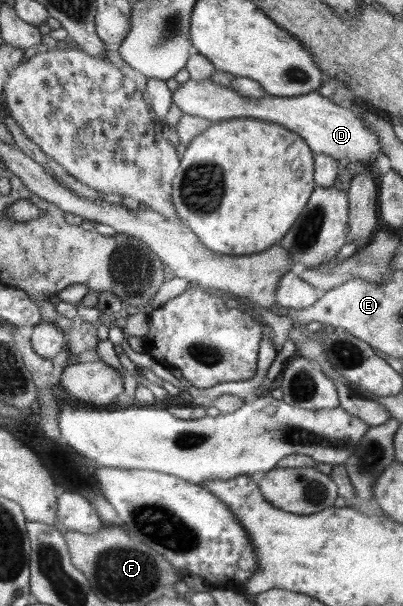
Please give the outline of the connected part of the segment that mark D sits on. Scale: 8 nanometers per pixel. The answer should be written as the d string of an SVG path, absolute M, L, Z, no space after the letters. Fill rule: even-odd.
M190 79L179 84L181 86L172 92L172 103L180 107L184 114L201 116L213 123L233 118L253 118L281 124L301 135L312 152L325 154L338 162L346 158L375 168L376 159L382 153L378 135L354 111L335 105L319 92L288 98L266 94L257 99L239 95L234 89L217 85L210 79Z

